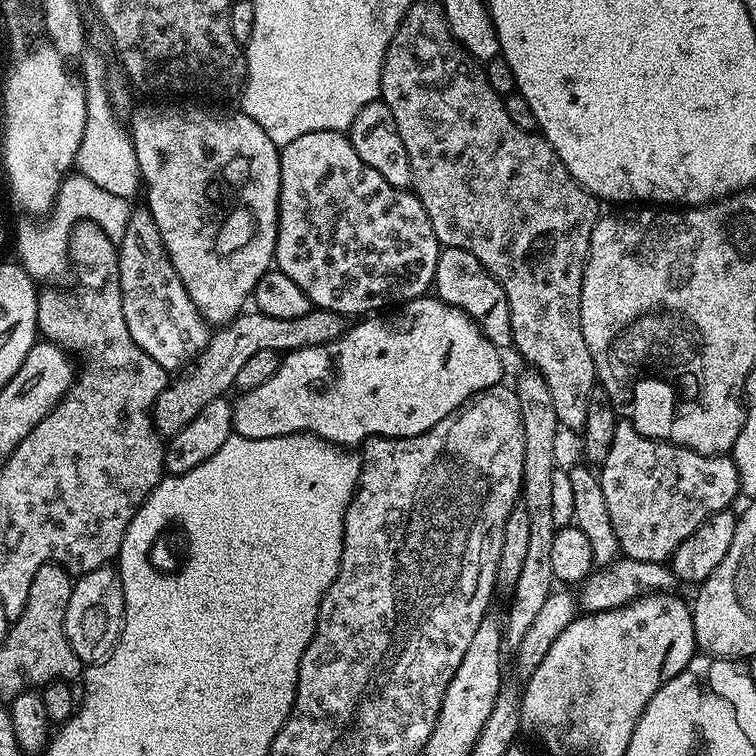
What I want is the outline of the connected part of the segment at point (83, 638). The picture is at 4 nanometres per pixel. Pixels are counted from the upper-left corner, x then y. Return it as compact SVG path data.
M110 566L87 572L73 581L66 619L67 640L81 663L100 663L111 655L124 628L125 592L119 573Z

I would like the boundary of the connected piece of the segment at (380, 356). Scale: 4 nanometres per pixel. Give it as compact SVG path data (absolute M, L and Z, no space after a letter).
M425 294L418 297L417 300L410 300L407 304L399 305L399 307L397 307L395 310L389 311L387 314L372 314L367 318L361 319L359 322L353 324L356 325L354 325L353 328L351 325L351 327L345 330L344 333L342 333L342 335L339 336L334 342L326 342L322 346L299 348L298 350L287 353L287 355L281 359L278 370L274 374L274 378L270 378L270 382L262 382L262 386L258 386L258 390L250 390L249 392L243 393L243 395L239 397L241 400L238 402L235 401L234 411L232 414L232 426L235 435L245 436L246 438L258 438L261 440L262 438L274 438L275 436L293 436L295 432L306 432L314 436L321 436L323 440L328 441L328 443L333 446L352 446L348 444L356 444L356 446L360 446L363 445L364 441L370 436L417 436L426 430L430 430L438 422L442 422L442 418L449 416L449 414L452 413L455 408L464 407L464 405L467 404L468 401L472 399L472 397L477 396L479 392L484 392L487 390L487 388L497 387L497 385L501 383L500 375L502 375L504 372L504 364L502 361L500 361L500 356L502 356L501 349L495 348L495 346L493 346L493 344L491 344L486 339L486 337L484 337L480 327L477 326L476 323L472 321L462 310L458 310L454 306L450 306L445 300L439 299L435 295Z

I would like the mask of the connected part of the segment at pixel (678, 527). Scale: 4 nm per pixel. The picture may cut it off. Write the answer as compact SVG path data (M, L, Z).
M627 422L617 423L614 430L614 443L610 445L610 454L606 454L606 462L599 465L598 475L602 482L602 494L606 498L606 510L610 510L610 523L614 525L614 534L618 534L621 553L627 559L637 560L638 562L658 562L662 564L671 561L672 556L682 546L682 542L686 542L686 538L690 538L690 534L694 534L694 530L698 530L698 526L702 526L714 514L731 509L736 496L741 495L740 474L736 469L735 462L732 461L731 455L703 456L694 450L684 448L681 444L670 444L666 440L651 440L649 436L644 436L633 424Z

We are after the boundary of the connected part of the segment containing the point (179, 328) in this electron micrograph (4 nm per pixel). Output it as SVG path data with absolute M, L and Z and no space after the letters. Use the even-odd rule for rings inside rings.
M147 210L133 211L128 219L126 234L118 241L120 250L120 281L122 282L122 314L126 314L126 326L130 326L130 338L158 366L169 370L183 370L192 363L208 345L210 337L209 321L194 306L174 262L170 262L168 252L158 234L158 226L152 213Z

